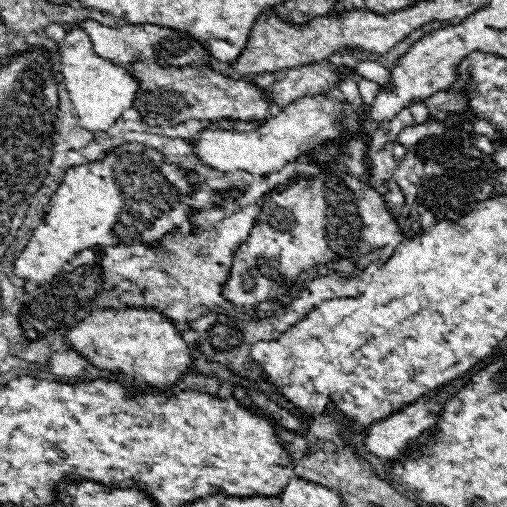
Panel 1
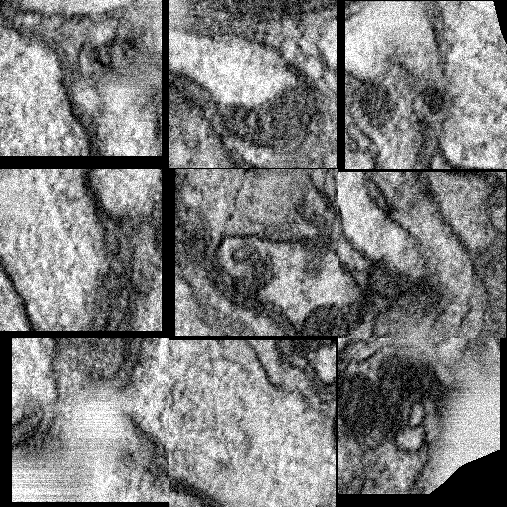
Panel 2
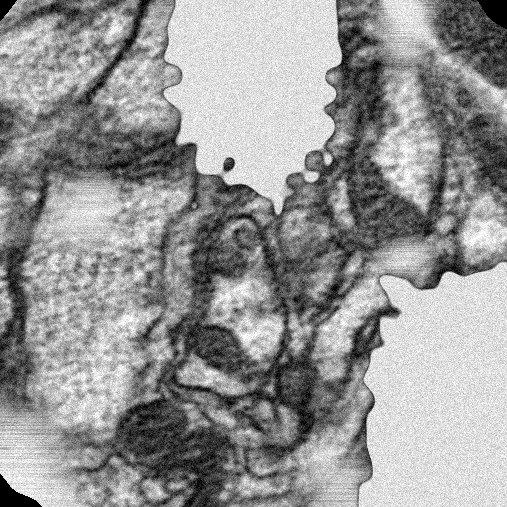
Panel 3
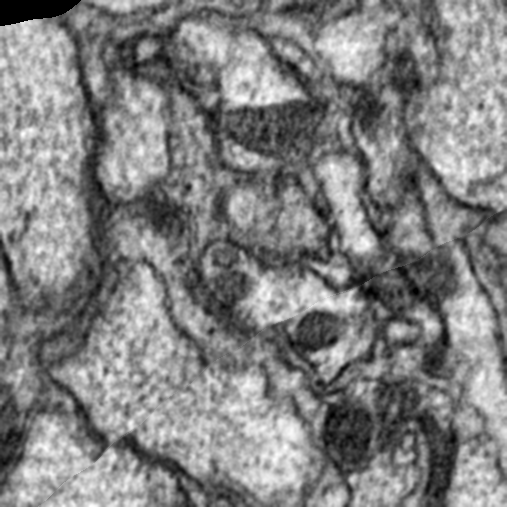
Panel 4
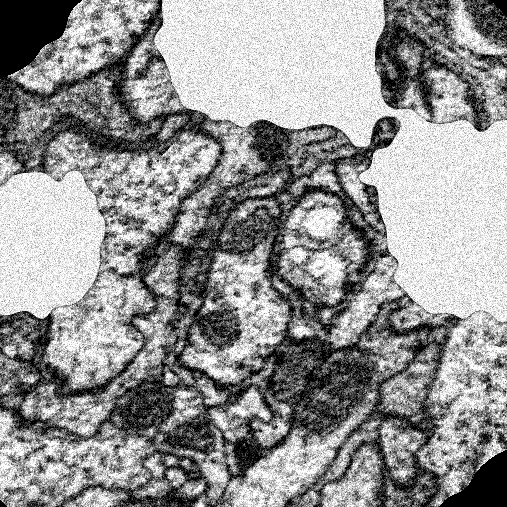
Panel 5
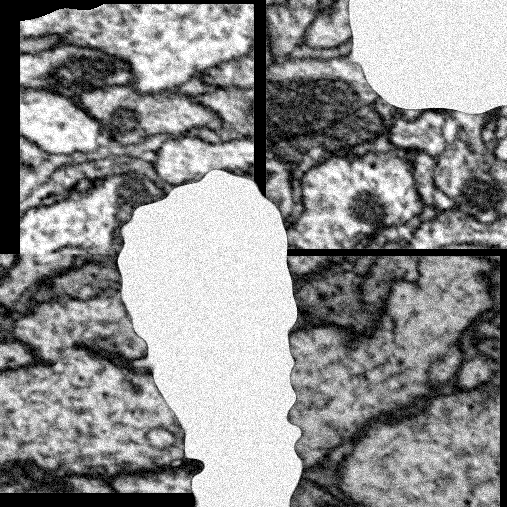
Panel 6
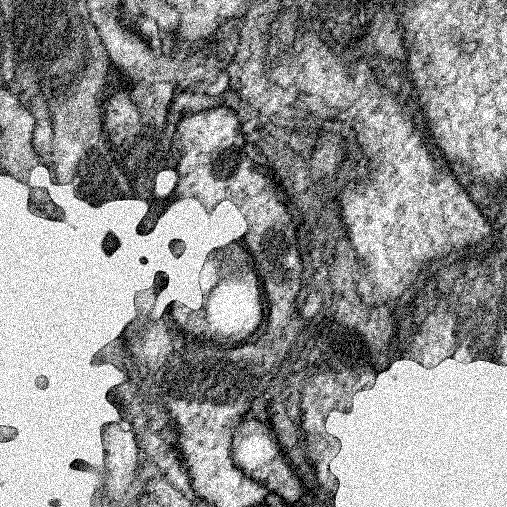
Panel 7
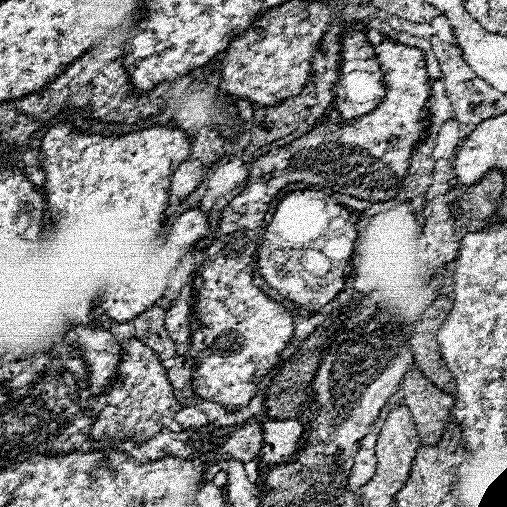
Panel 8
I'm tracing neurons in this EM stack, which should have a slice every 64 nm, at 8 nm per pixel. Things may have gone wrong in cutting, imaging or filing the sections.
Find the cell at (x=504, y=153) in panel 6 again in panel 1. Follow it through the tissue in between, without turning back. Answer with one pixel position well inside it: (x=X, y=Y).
(x=504, y=155)

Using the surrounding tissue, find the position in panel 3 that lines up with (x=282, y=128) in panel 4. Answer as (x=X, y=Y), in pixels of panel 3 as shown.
(x=384, y=209)

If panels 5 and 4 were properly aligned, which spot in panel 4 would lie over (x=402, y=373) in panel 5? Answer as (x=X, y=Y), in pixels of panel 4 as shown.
(x=424, y=207)

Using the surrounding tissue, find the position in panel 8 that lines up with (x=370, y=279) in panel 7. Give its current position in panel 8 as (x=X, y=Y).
(x=171, y=168)

